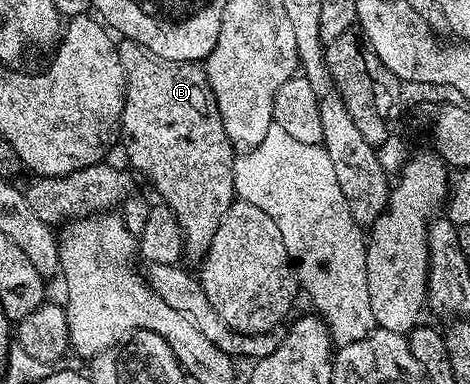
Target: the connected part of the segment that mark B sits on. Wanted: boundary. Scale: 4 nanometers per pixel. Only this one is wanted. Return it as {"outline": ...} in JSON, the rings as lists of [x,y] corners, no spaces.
{"outline":[[[120,39],[118,46],[121,66],[125,70],[121,148],[127,151],[127,160],[132,165],[127,164],[139,176],[143,175],[155,187],[155,192],[159,195],[156,197],[169,210],[173,210],[177,222],[183,228],[186,259],[202,261],[213,242],[213,234],[217,234],[217,226],[221,226],[226,211],[237,199],[233,182],[233,166],[237,153],[225,134],[225,122],[221,122],[217,98],[213,98],[206,71],[198,63],[173,64],[158,59],[132,40]]]}

